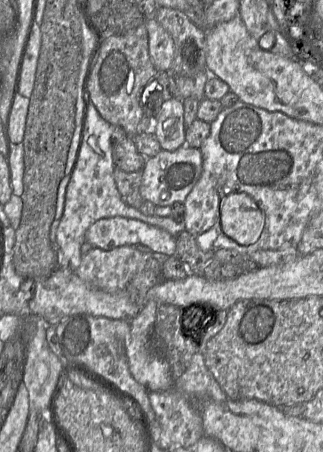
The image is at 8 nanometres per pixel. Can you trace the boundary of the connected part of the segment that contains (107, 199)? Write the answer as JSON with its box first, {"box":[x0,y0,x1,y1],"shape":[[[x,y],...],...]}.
{"box":[56,93,185,270],"shape":[[[89,93],[88,100],[86,99],[86,109],[83,122],[82,140],[79,148],[78,157],[66,188],[64,212],[56,231],[56,241],[61,251],[61,266],[68,267],[72,270],[77,270],[79,267],[82,254],[81,246],[86,241],[85,232],[99,219],[111,217],[124,217],[128,219],[139,220],[144,223],[153,225],[157,228],[167,231],[170,235],[176,237],[179,233],[185,230],[182,223],[177,223],[171,217],[158,217],[156,215],[146,216],[138,209],[127,205],[121,198],[114,180],[115,165],[113,161],[113,150],[111,145],[111,135],[113,126],[102,118],[95,105],[90,101]]]}

